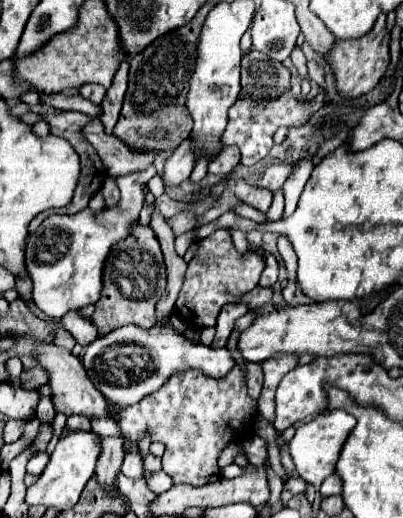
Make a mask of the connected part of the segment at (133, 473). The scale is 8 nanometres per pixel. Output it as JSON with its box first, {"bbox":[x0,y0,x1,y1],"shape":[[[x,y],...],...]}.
{"bbox":[122,451,146,479],"shape":[[[130,451],[126,457],[124,457],[124,463],[122,463],[122,473],[130,479],[140,479],[146,471],[144,471],[144,461],[142,457],[138,455],[138,451]]]}

